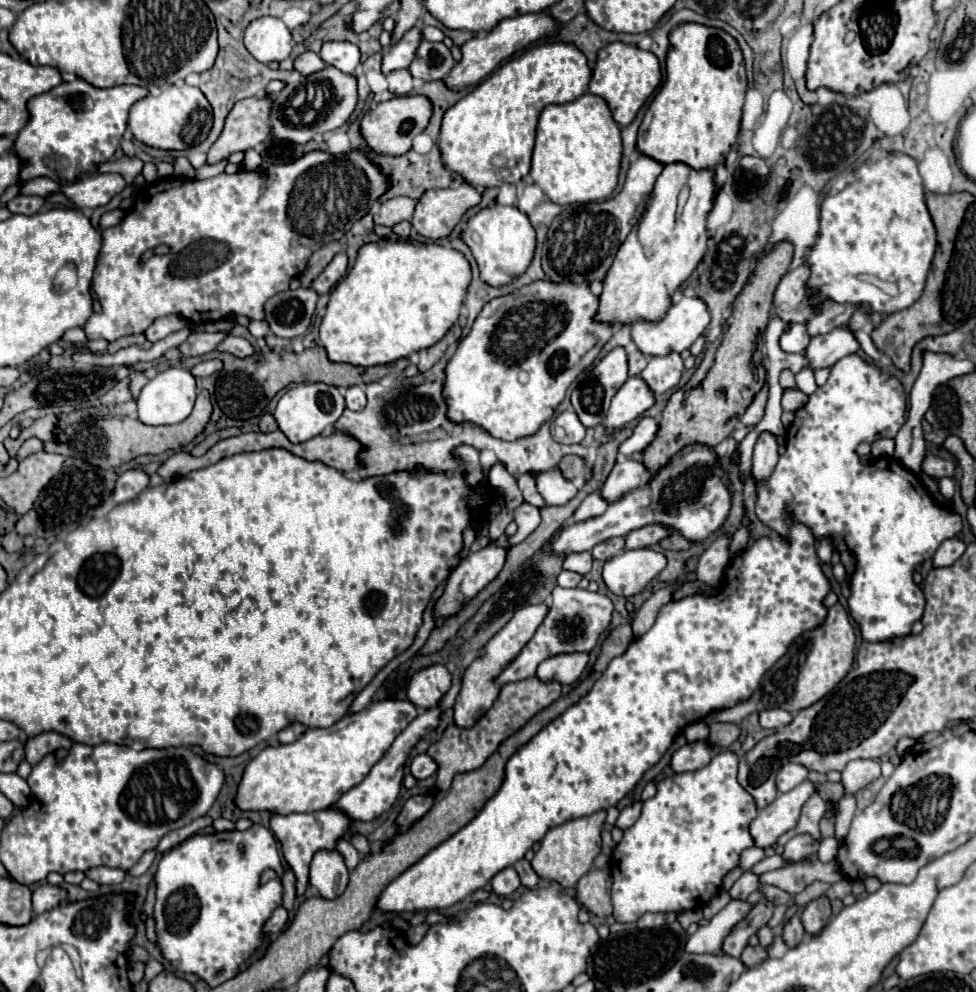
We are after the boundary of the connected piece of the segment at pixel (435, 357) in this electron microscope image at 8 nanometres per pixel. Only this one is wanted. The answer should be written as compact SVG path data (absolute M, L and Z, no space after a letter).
M454 326L438 344L434 344L434 346L430 346L430 348L426 348L426 350L420 350L420 352L418 352L418 354L420 354L418 370L420 370L420 372L430 370L430 368L444 356L446 348L448 348L452 342L456 342L458 338L460 338L460 326Z

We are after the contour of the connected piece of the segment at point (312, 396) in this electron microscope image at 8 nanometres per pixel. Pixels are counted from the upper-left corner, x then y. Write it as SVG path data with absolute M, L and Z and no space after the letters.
M302 382L288 388L280 396L278 406L274 410L274 418L278 422L278 428L288 436L288 440L298 444L322 434L330 424L334 424L342 416L344 408L346 408L346 402L340 388L322 384L322 382Z

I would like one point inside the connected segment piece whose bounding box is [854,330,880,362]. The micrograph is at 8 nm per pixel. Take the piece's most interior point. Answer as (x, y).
(864, 340)

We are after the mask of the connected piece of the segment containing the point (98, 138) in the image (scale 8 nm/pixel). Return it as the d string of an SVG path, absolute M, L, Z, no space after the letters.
M78 78L74 82L62 82L28 100L28 122L12 144L12 152L22 162L20 182L42 176L70 184L84 174L98 172L98 164L108 162L120 146L130 106L146 94L148 90L142 86L114 86L102 90Z

